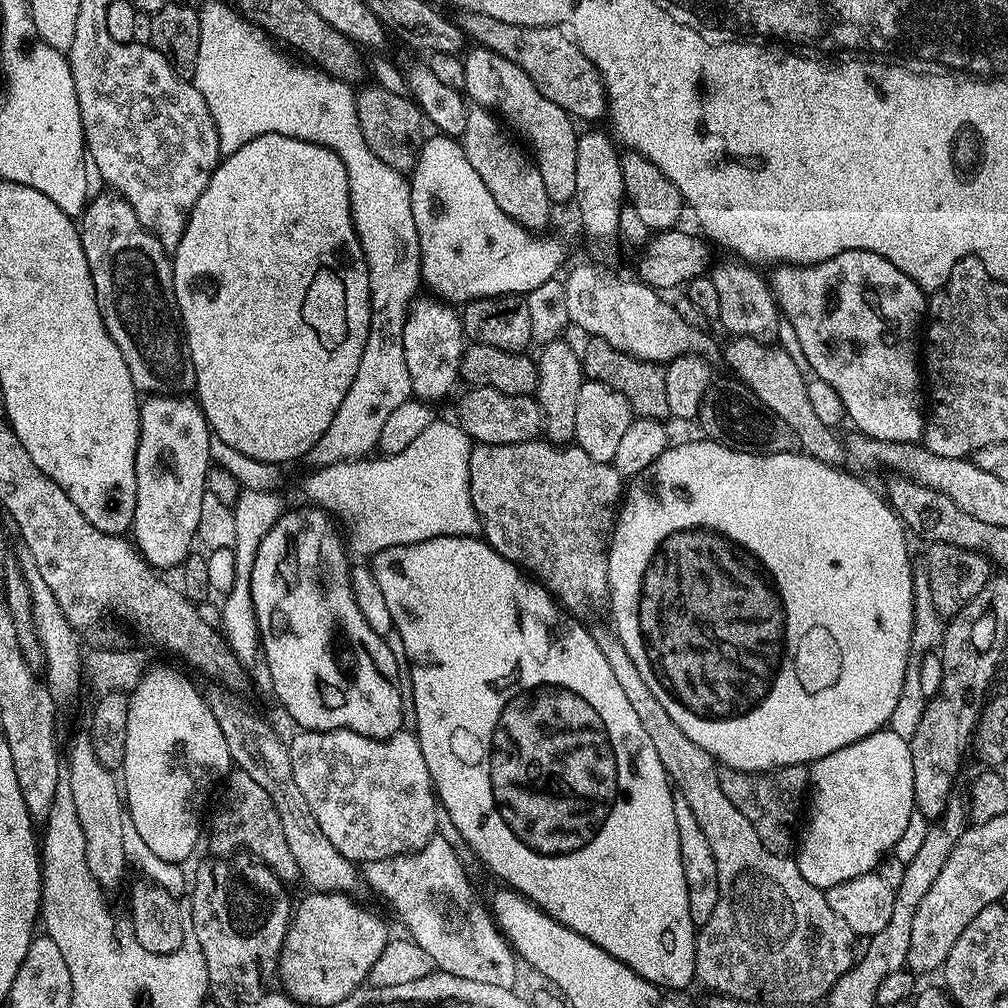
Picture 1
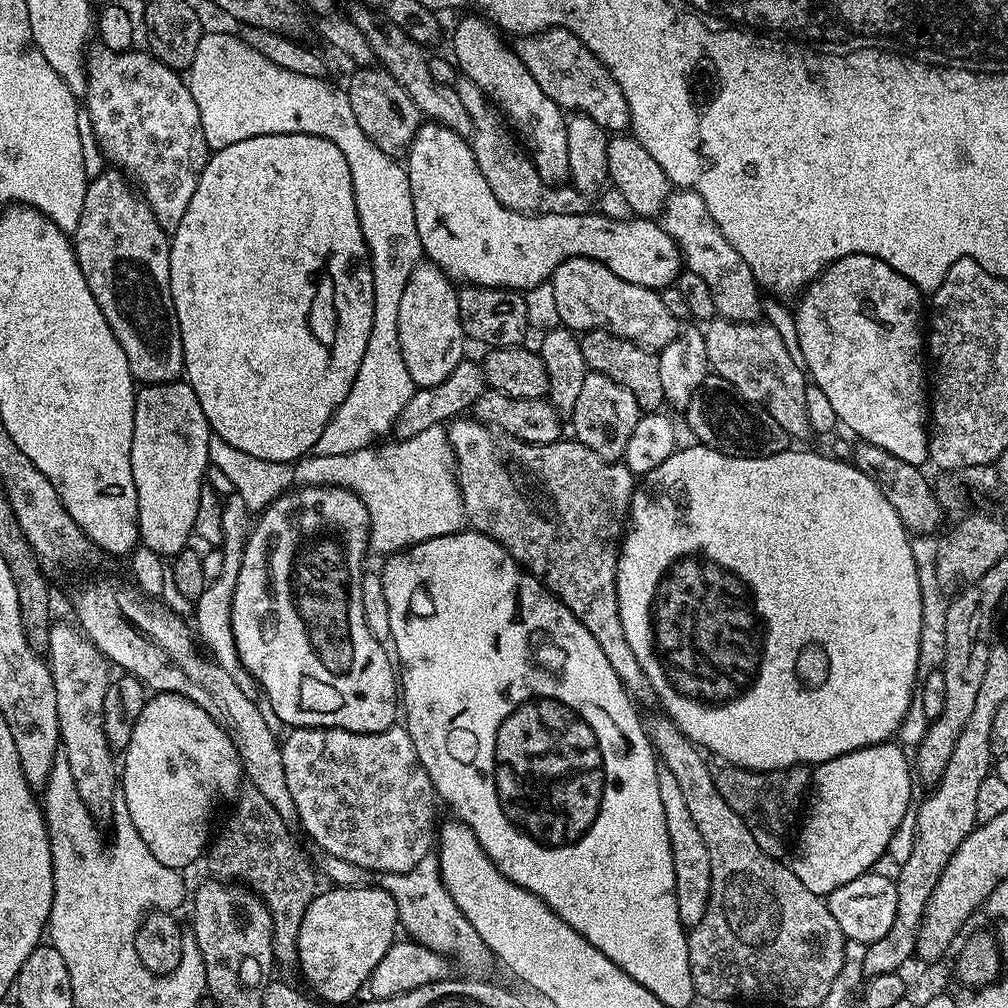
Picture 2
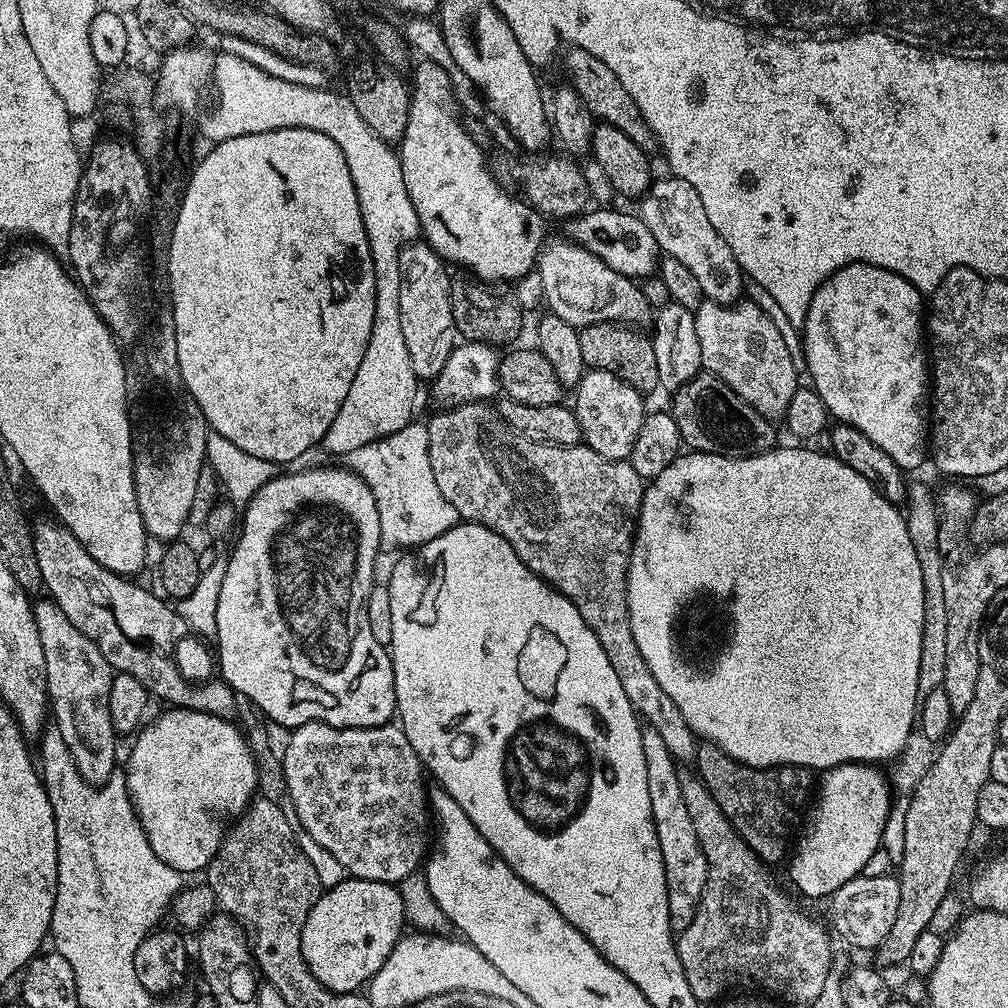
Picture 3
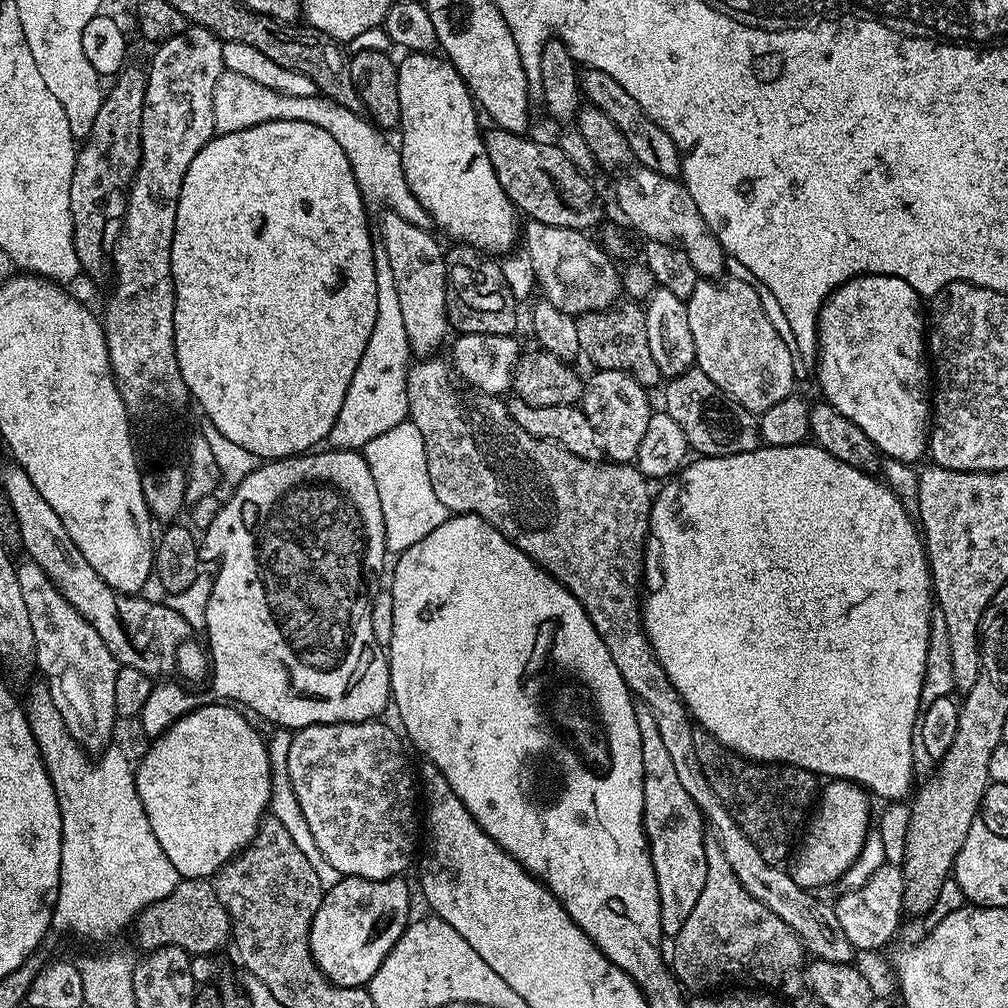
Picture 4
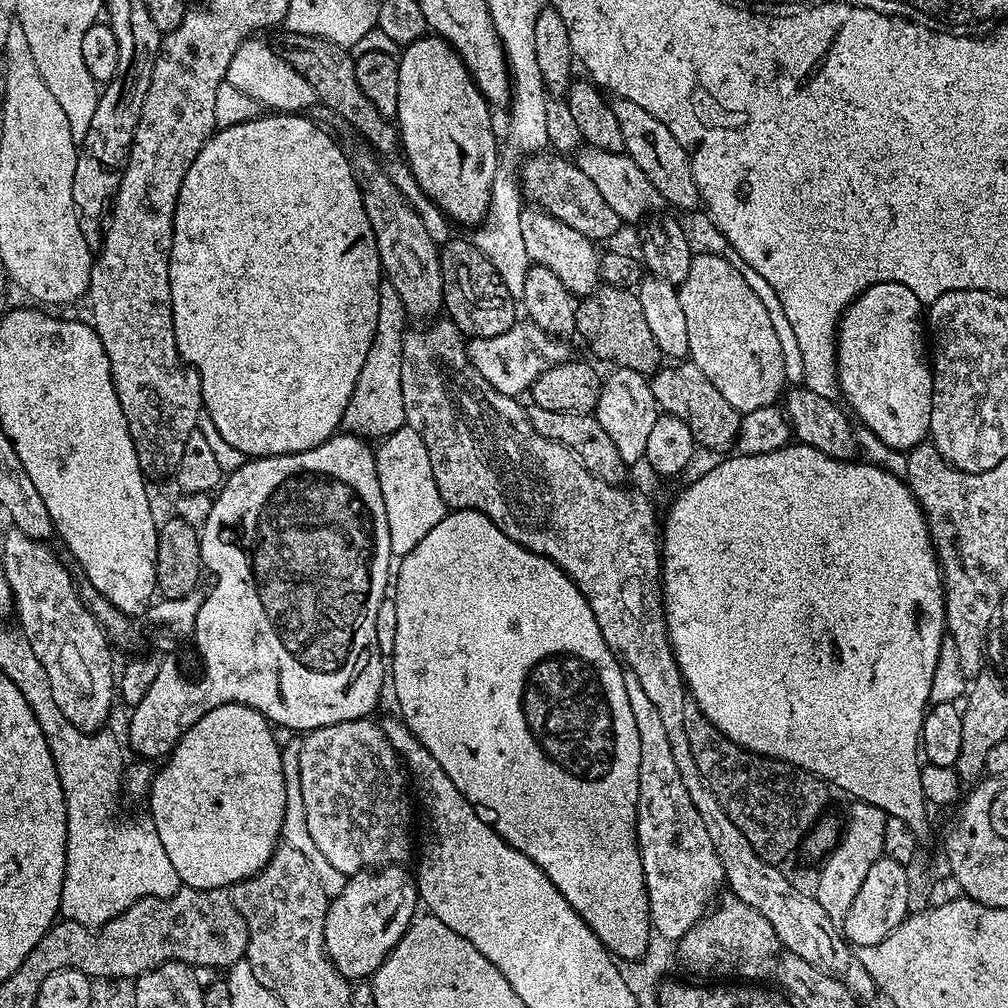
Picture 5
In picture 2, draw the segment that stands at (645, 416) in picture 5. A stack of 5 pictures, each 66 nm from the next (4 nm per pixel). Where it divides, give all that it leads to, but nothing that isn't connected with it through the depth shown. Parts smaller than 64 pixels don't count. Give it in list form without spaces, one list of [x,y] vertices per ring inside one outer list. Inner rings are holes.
[[[587,371],[584,385],[579,393],[575,408],[570,414],[574,426],[575,439],[594,450],[604,460],[617,461],[621,459],[633,433],[634,426],[640,420],[642,409],[634,399],[634,394],[612,379],[597,372]]]

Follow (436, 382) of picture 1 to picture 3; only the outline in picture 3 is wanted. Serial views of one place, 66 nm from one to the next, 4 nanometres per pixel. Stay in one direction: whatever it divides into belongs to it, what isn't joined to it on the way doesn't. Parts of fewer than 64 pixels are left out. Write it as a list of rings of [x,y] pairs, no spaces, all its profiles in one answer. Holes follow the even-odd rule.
[[[426,242],[405,244],[400,252],[402,280],[399,282],[399,310],[401,331],[406,350],[417,379],[433,381],[444,368],[458,342],[451,304],[451,277],[449,265]]]

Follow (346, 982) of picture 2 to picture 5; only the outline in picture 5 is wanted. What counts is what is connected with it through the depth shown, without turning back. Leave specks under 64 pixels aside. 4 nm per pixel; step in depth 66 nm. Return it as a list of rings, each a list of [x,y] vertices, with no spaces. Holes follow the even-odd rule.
[[[381,867],[349,875],[340,885],[339,892],[328,901],[324,949],[332,959],[332,965],[347,980],[363,981],[371,977],[382,966],[382,962],[392,952],[393,946],[404,936],[404,931],[412,925],[418,915],[418,889],[411,871],[407,867]]]

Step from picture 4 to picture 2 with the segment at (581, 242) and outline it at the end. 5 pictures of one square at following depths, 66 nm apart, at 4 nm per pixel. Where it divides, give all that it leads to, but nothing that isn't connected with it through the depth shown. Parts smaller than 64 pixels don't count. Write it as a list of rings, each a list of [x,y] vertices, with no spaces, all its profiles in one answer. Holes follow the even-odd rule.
[[[575,256],[564,260],[551,274],[552,293],[558,302],[560,324],[563,327],[583,334],[593,328],[613,332],[649,350],[659,350],[679,334],[682,324],[670,314],[662,303],[659,291],[654,288],[634,286],[618,278],[606,266],[585,256]]]

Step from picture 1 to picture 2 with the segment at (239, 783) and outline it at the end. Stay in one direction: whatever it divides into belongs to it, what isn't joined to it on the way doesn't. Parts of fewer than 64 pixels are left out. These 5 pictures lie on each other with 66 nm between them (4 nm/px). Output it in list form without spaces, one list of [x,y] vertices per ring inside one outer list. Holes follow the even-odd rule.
[[[251,786],[241,787],[238,795],[235,797],[234,803],[236,805],[232,808],[232,813],[228,816],[228,821],[224,824],[224,829],[221,830],[220,833],[215,833],[214,839],[211,841],[210,847],[206,852],[206,861],[208,860],[208,868],[213,877],[221,882],[236,882],[239,881],[239,876],[244,876],[248,872],[248,867],[252,864],[252,855],[256,855],[256,861],[252,864],[252,884],[250,883],[251,891],[255,892],[257,896],[260,897],[261,900],[264,901],[265,904],[268,905],[268,909],[272,912],[272,958],[273,961],[277,965],[280,964],[284,968],[292,968],[295,969],[297,967],[298,961],[296,959],[296,943],[298,942],[298,930],[302,926],[302,918],[304,917],[304,911],[308,909],[310,906],[310,902],[314,897],[318,894],[318,887],[316,888],[316,876],[318,880],[318,872],[314,867],[313,861],[312,864],[308,861],[308,856],[306,853],[300,849],[300,844],[298,841],[292,837],[293,829],[286,822],[282,822],[282,814],[278,814],[278,810],[274,810],[274,806],[270,806],[270,798],[266,798],[262,795],[261,792],[257,790],[257,788],[253,788]]]

